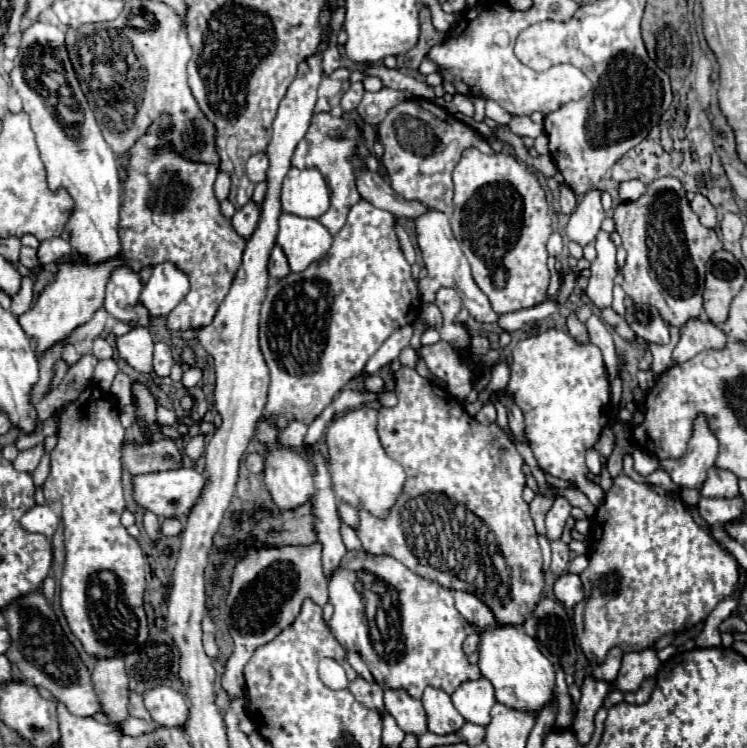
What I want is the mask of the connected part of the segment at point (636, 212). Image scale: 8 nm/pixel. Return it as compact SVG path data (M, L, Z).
M675 178L651 182L647 196L635 202L621 202L613 218L615 230L627 250L627 262L623 266L625 294L633 302L655 306L669 326L683 328L691 318L699 318L703 312L705 262L713 252L721 250L723 244L715 230L699 224L699 218L689 208L681 182Z

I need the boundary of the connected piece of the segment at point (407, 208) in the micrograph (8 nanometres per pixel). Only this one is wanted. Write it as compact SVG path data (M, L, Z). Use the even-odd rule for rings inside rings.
M355 168L357 176L357 190L361 198L371 202L375 208L391 212L395 218L411 218L415 220L423 212L427 212L427 206L417 200L405 200L399 196L377 172Z

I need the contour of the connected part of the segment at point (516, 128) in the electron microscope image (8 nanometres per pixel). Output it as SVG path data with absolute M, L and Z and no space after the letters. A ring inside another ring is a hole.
M513 116L508 127L521 137L528 136L535 139L544 133L543 124L534 123L529 116Z

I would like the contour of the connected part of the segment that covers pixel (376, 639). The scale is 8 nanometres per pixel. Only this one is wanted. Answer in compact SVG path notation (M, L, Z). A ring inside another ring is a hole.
M347 550L339 568L335 568L329 576L329 602L335 608L333 618L329 622L333 636L347 650L361 654L375 682L385 688L405 688L407 692L411 692L411 696L421 698L427 686L443 688L447 694L451 694L463 680L473 680L481 676L477 666L471 666L461 650L463 640L477 628L463 620L463 616L455 608L453 592L445 590L433 580L425 580L413 574L405 564L401 564L393 556Z

